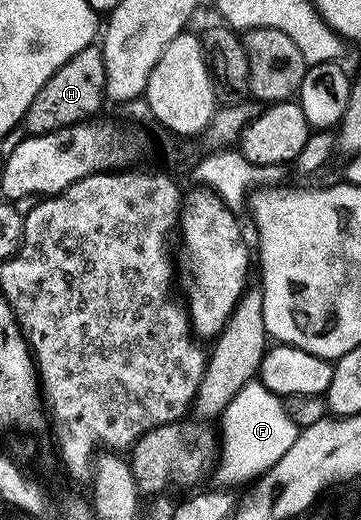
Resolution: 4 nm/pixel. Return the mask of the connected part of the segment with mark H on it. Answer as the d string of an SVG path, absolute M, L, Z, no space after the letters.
M92 46L81 50L77 54L73 54L73 58L69 58L69 62L62 64L49 78L49 82L45 82L45 86L41 86L41 90L37 90L33 102L29 102L23 115L21 128L24 129L22 131L28 136L40 136L41 134L49 134L53 130L61 130L65 126L80 124L82 120L98 117L100 115L99 107L105 104L106 95L105 58L102 47Z

